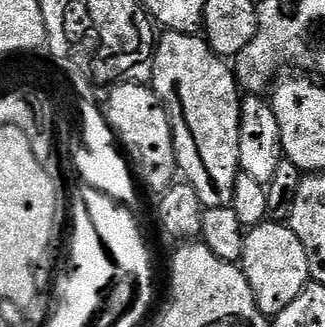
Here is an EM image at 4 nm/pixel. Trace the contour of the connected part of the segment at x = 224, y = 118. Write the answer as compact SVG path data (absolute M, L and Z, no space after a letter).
M162 32L155 45L151 62L151 88L169 113L173 128L173 146L178 166L183 167L184 180L195 187L205 209L227 209L235 195L235 179L241 172L239 163L239 127L241 126L242 94L234 70L224 57L217 56L204 36L191 33Z

